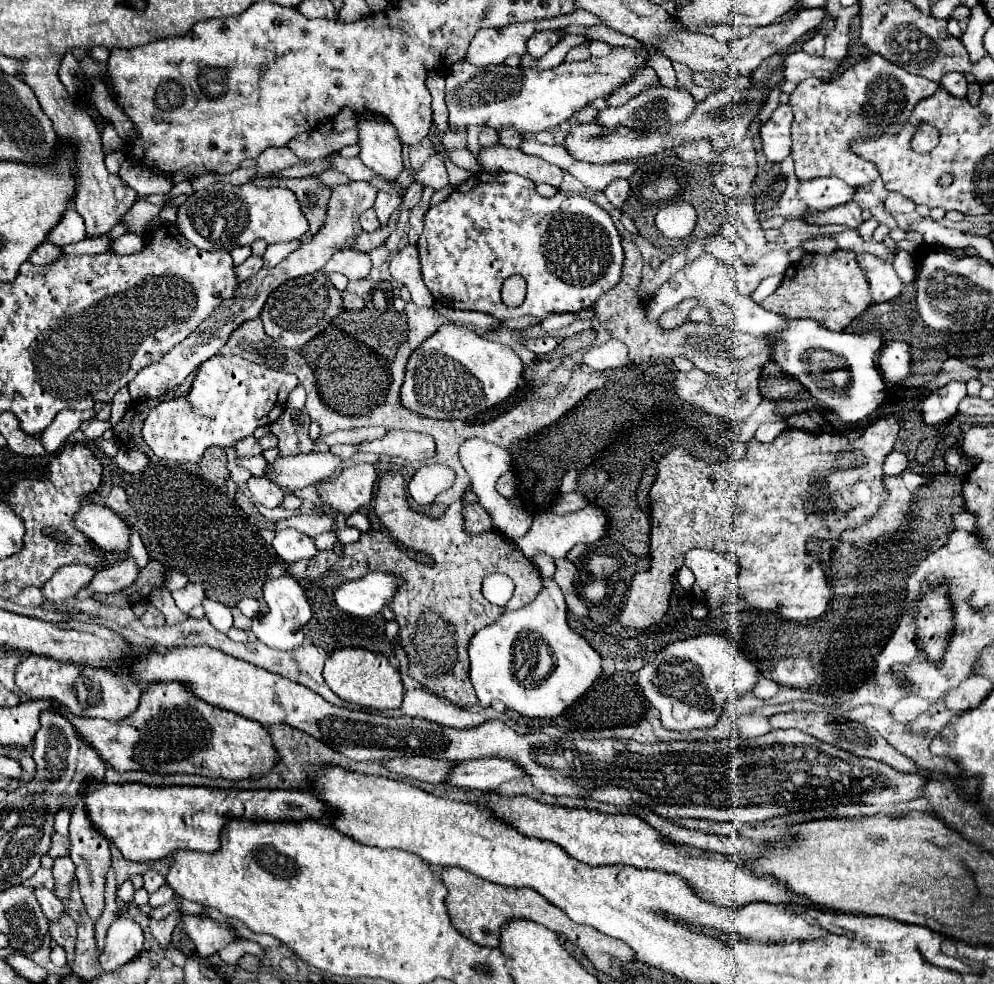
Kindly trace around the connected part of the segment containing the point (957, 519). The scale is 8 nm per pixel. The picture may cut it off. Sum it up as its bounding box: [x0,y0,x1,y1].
[954,512,976,532]

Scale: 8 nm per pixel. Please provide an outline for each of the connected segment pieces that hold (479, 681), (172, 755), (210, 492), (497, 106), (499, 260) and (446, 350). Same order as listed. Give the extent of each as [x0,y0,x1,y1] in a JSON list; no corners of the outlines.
[[468,578,602,718],[60,684,276,780],[86,442,284,612],[446,48,644,134],[418,172,624,322],[400,324,522,420]]

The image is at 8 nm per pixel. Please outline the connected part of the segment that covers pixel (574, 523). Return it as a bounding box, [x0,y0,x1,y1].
[516,506,609,560]

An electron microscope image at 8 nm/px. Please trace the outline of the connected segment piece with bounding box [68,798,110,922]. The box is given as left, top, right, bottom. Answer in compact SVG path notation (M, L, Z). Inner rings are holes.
M78 798L72 806L70 836L68 838L70 838L70 858L76 866L76 880L80 884L82 902L86 906L86 914L94 922L94 920L98 920L98 916L102 916L102 910L104 910L104 876L110 868L110 842L92 828L92 824L86 816L84 802L78 800Z

